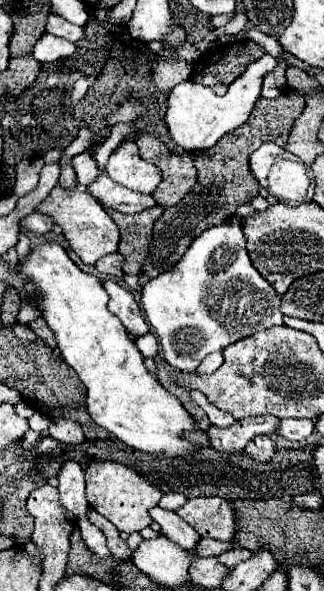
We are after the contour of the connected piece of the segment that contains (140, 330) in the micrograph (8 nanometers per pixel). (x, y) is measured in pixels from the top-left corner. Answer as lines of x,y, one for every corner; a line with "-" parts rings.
106,281
104,283
106,293
110,295
108,309
122,321
122,325
132,333
134,337
142,337
148,333
148,325
142,319
142,313
138,309
138,303
134,301
132,293
118,285
116,281

